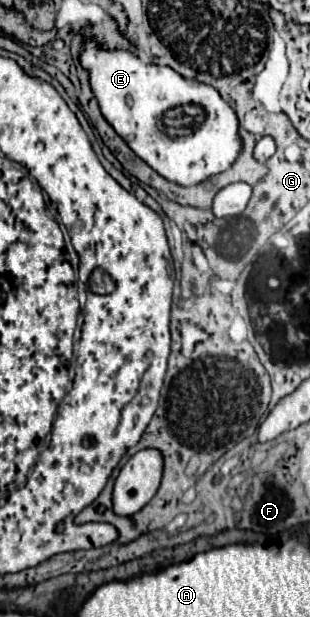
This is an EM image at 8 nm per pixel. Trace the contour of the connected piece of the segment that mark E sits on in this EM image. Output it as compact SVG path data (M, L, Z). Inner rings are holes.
M93 41L83 47L81 65L89 71L103 117L161 177L189 187L235 163L241 151L239 121L213 87L181 79L171 67L145 65L131 51L103 51ZM181 105L197 105L203 115L197 117L197 109L177 109Z

